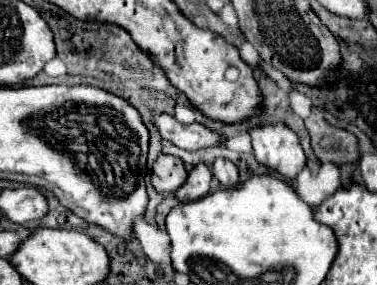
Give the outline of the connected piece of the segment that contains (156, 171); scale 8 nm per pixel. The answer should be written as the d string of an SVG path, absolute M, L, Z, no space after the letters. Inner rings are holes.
M159 155L151 169L151 185L159 193L171 193L177 191L179 185L187 179L185 165L179 157L173 155Z

